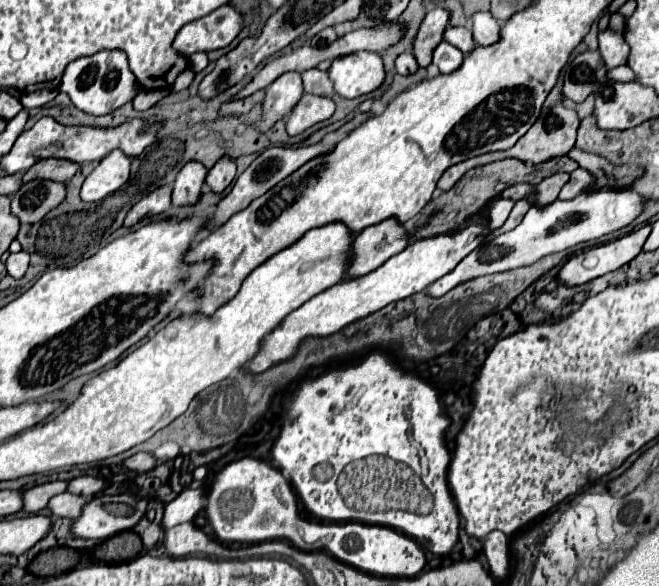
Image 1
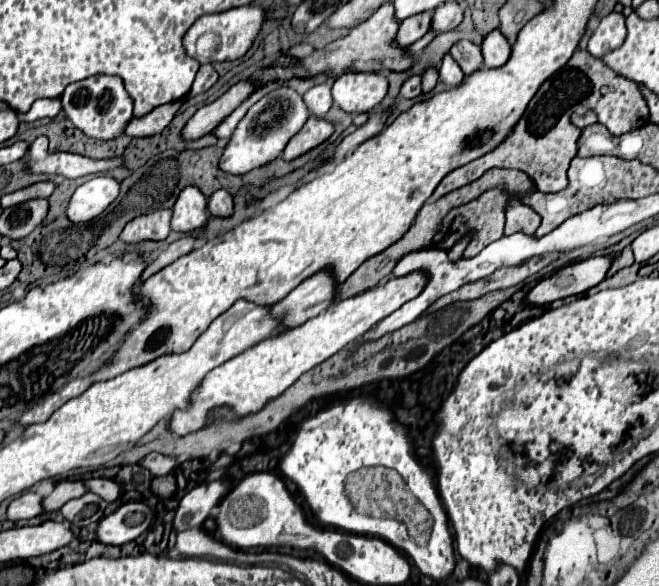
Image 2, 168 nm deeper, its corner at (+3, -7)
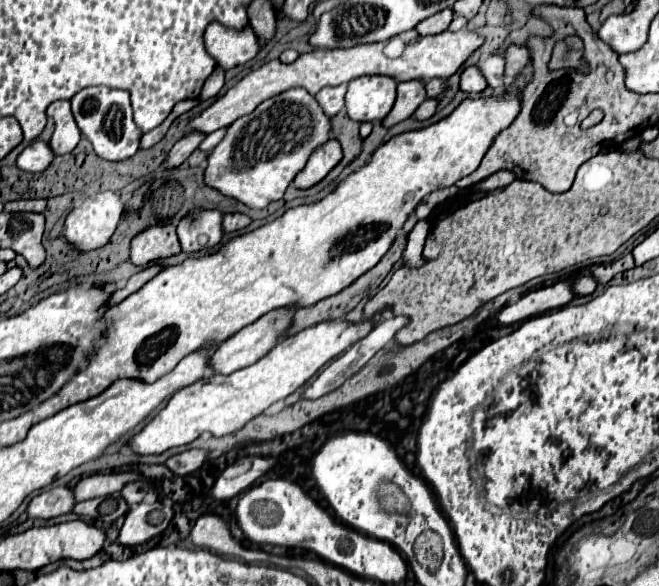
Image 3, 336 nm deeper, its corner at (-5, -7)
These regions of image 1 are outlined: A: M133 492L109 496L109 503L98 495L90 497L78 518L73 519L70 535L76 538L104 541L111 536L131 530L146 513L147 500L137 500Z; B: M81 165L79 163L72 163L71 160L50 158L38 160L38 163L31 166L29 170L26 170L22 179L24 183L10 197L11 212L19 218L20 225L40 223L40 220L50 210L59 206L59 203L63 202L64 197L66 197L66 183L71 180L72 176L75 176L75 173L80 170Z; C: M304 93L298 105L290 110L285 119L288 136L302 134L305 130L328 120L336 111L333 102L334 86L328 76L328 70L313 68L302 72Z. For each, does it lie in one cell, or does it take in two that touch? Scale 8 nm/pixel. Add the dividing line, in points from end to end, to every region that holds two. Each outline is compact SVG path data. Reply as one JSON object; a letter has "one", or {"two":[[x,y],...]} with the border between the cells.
{"A":"one","B":{"two":[[66,182],[36,178],[24,183]]},"C":{"two":[[304,92],[318,94],[331,97]]}}

